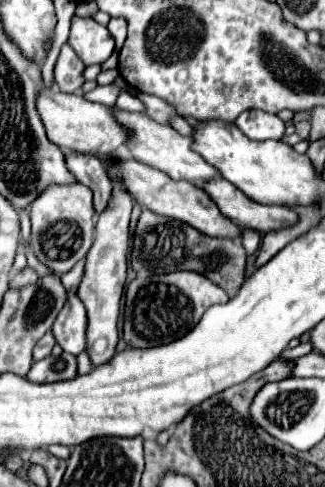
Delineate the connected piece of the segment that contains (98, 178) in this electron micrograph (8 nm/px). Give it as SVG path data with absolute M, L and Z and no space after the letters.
M69 155L67 157L67 167L77 175L77 181L87 185L93 191L93 203L95 211L103 213L109 205L113 185L109 177L105 175L105 167L99 157L93 155Z

